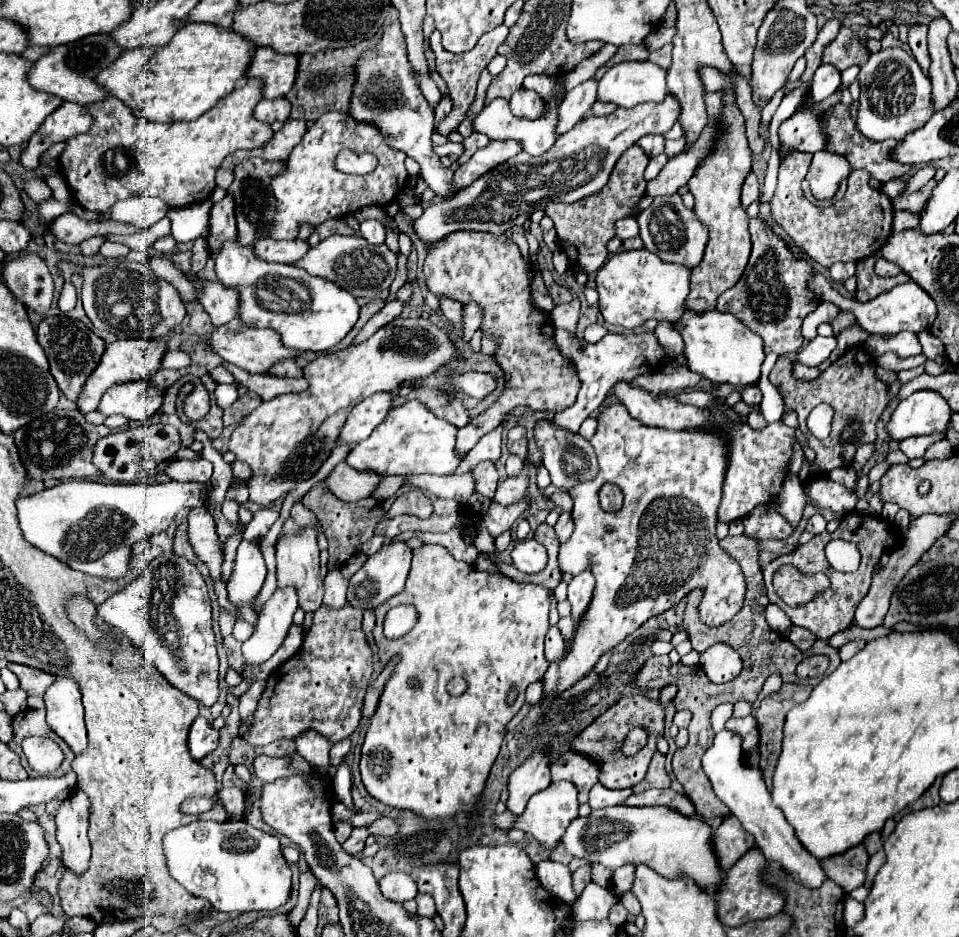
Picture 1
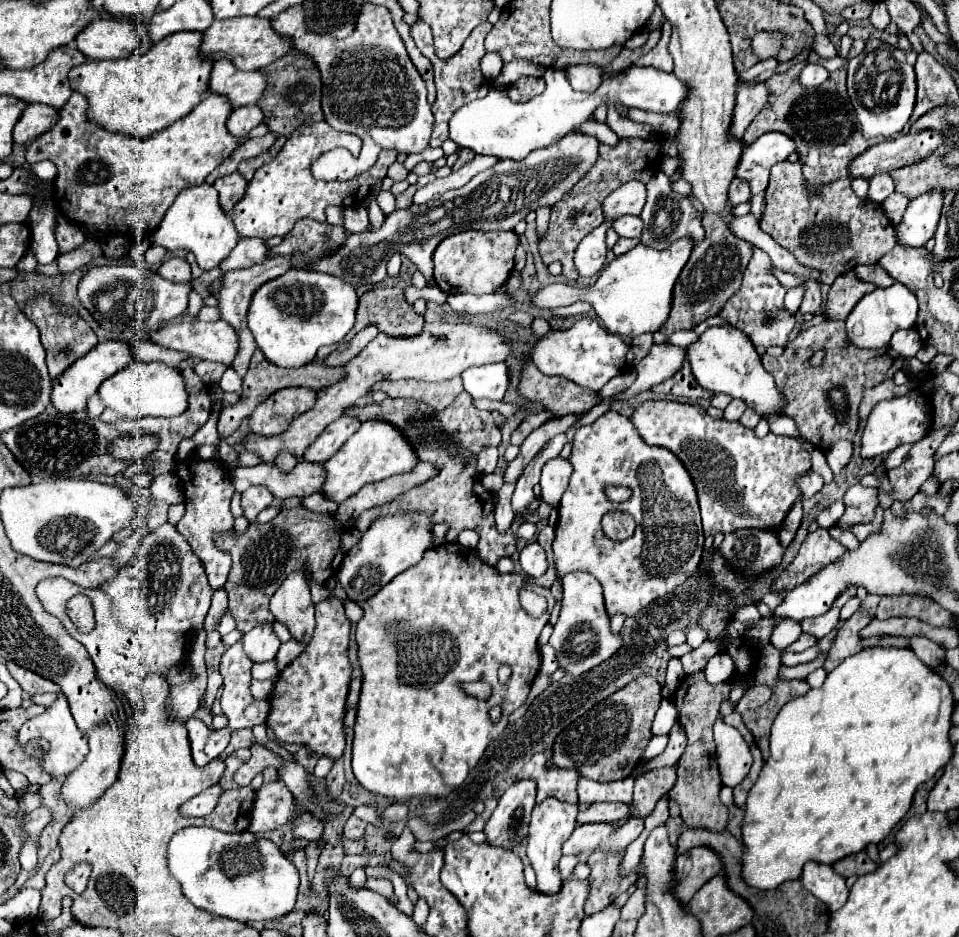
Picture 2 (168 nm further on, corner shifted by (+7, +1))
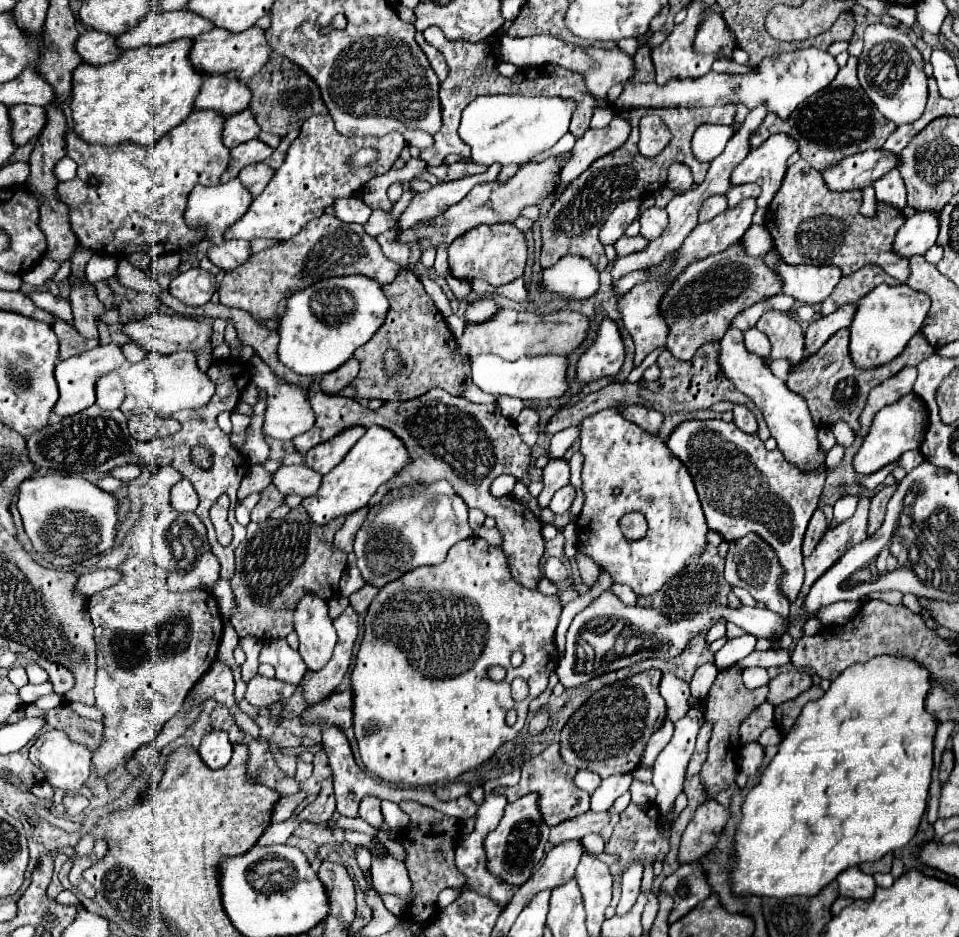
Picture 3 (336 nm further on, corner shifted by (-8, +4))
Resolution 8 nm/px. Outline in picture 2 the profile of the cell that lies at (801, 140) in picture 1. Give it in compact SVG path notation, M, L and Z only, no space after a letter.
M780 131L764 133L756 143L746 145L738 163L736 177L746 179L750 183L752 195L760 193L768 185L768 173L770 167L778 161L788 159L788 155L796 151L792 139Z

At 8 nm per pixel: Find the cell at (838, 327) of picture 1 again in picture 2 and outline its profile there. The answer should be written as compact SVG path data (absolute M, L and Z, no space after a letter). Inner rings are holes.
M822 321L820 325L800 331L780 357L762 355L764 369L774 377L778 391L784 395L784 415L794 419L800 435L822 451L840 439L854 439L860 423L858 405L864 391L890 379L902 367L902 357L890 347L884 349L884 355L882 351L864 351L852 347L846 337L844 321ZM820 347L826 349L826 359L820 367L812 367L806 359Z

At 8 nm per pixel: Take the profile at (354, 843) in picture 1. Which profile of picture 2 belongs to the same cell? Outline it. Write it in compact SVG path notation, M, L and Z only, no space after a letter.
M350 817L346 827L344 827L344 837L350 839L350 841L356 841L356 839L362 839L364 837L364 829L366 829L366 823L362 819L356 819L356 817Z

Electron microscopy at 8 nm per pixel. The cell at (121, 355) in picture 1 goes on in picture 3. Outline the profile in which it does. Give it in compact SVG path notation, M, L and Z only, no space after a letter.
M107 344L107 346L97 346L85 354L79 354L75 358L69 358L69 360L63 360L57 364L55 368L55 378L57 378L57 384L59 384L59 400L53 408L53 412L59 416L59 418L67 418L67 416L73 416L73 414L79 414L83 410L87 410L89 406L95 404L95 382L117 370L119 366L125 364L125 358L123 358L123 352L121 352L121 346L119 344Z

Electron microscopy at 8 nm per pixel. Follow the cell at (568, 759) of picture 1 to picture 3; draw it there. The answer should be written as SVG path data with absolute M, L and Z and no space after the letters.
M551 744L549 748L545 748L539 756L531 758L523 770L521 770L521 780L519 784L515 786L509 786L505 790L507 794L507 802L515 802L519 796L525 796L529 792L535 792L539 796L539 812L545 820L547 826L557 826L569 818L575 818L575 816L581 816L589 810L589 794L575 788L575 784L571 782L573 776L575 776L575 768L567 766L563 760L561 760L561 754L559 754L559 744Z

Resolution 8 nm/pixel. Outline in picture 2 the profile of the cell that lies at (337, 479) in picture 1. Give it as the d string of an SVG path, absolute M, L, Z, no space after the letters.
M300 461L292 473L284 475L276 465L254 465L254 467L238 467L232 473L232 483L238 493L246 491L250 485L266 485L274 497L308 497L322 489L326 479L324 465Z

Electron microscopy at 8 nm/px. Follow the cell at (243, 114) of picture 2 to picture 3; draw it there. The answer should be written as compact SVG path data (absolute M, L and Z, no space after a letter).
M243 110L235 116L227 116L225 124L223 124L223 144L227 148L239 146L251 138L257 138L261 132L259 124L255 122L255 118L251 116L249 110Z

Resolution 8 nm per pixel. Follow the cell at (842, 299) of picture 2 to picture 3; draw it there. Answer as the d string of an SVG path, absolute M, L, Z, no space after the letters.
M847 304L847 306L839 308L837 312L813 322L805 332L805 352L809 356L813 356L815 352L819 352L821 344L825 344L835 332L851 326L853 312L855 312L855 304Z

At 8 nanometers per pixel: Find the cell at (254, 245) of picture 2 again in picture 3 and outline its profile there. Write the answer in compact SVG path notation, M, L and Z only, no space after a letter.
M229 240L223 244L213 244L207 250L207 258L225 272L241 266L249 256L251 252L247 240Z

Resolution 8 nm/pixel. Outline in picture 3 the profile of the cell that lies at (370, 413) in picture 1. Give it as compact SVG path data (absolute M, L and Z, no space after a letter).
M347 428L345 432L337 434L335 438L311 448L305 456L305 464L319 472L321 476L325 476L327 472L331 472L343 458L345 454L355 446L355 442L365 434L363 428Z

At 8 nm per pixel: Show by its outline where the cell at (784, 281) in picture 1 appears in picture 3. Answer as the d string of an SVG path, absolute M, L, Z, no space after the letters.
M767 312L757 322L757 328L767 334L771 342L771 360L785 358L791 366L801 364L803 356L803 332L793 316L781 312Z

